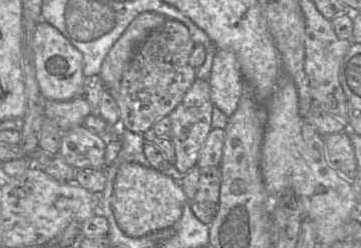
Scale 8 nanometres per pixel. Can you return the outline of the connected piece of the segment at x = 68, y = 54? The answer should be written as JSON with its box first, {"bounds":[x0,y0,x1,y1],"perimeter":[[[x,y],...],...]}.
{"bounds":[33,21,85,101],"perimeter":[[[40,21],[35,29],[33,60],[36,80],[46,100],[68,101],[80,92],[85,79],[83,54],[60,31],[45,21]]]}

